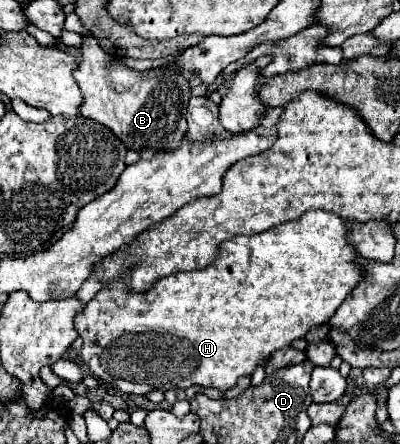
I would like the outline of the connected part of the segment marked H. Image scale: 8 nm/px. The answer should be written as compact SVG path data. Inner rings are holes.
M306 211L300 219L296 221L286 221L274 229L268 229L264 233L252 235L252 237L234 237L228 239L220 245L220 255L218 259L208 265L202 271L190 271L190 273L176 273L176 275L168 275L162 277L154 283L152 289L144 291L144 293L136 293L132 289L126 289L126 285L122 281L112 281L108 285L102 287L102 291L98 291L96 297L86 303L86 307L74 318L74 324L79 336L84 339L84 347L82 347L82 361L92 369L94 377L108 381L110 385L116 385L116 389L124 395L146 395L152 389L158 391L168 391L174 387L186 389L190 385L202 385L202 387L214 387L218 391L228 391L230 387L236 385L238 377L242 375L250 375L256 367L256 363L260 359L270 357L274 351L288 347L294 339L300 339L306 335L306 331L314 325L322 325L330 319L330 315L334 315L334 311L340 307L340 303L348 297L348 293L358 285L360 275L362 275L362 267L354 263L356 259L356 251L350 249L350 245L346 243L346 221L334 213L328 211Z

